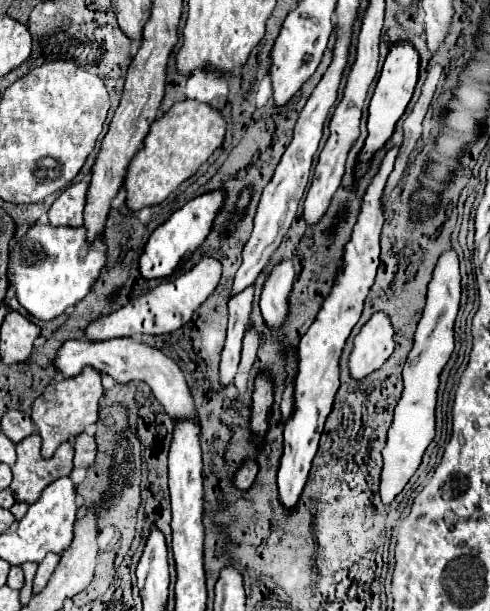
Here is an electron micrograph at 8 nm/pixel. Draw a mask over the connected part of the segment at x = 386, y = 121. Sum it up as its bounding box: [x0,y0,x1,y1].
[354,44,420,182]

